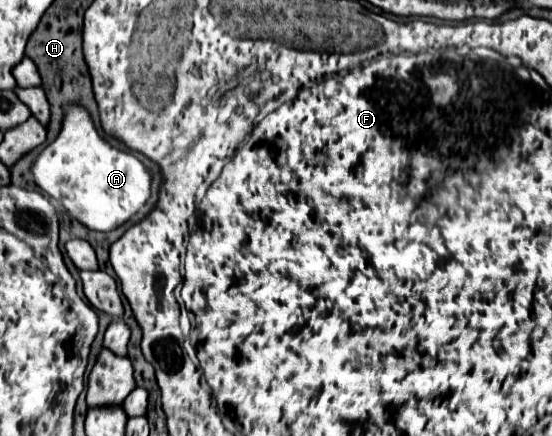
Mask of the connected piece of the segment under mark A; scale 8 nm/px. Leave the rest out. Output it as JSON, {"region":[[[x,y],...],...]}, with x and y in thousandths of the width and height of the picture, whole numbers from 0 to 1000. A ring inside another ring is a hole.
{"region":[[[118,245],[107,314],[82,337],[56,383],[60,411],[89,452],[103,456],[125,493],[168,530],[205,530],[245,493],[270,456],[274,401],[263,378],[219,342],[201,337],[165,282],[154,245]]]}

